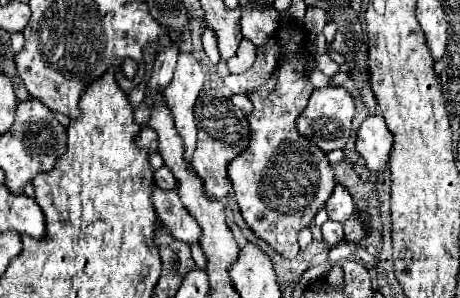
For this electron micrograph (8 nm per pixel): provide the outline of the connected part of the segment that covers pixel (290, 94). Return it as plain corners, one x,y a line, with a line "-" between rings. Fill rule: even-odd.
281,19
279,31
281,29
283,33
275,35
281,47
279,63
289,61
289,67
277,65
265,85
245,91
253,103
253,111
247,113
251,127
249,147
229,163
227,171
249,227
281,257
293,259
299,253
299,231
307,227
317,211
327,203
335,187
335,177
333,167
327,161
327,153
303,137
295,127
295,119
307,105
309,95
315,91
309,81
311,51
307,33
293,19

